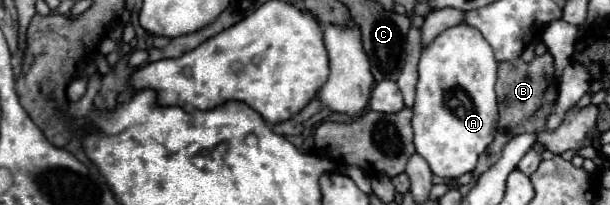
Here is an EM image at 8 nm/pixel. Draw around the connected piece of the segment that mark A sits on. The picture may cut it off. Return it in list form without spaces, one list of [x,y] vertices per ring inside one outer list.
[[[455,25],[423,49],[411,123],[417,153],[429,163],[433,175],[457,179],[473,171],[479,155],[493,143],[499,123],[495,83],[497,63],[491,45],[475,27]]]

